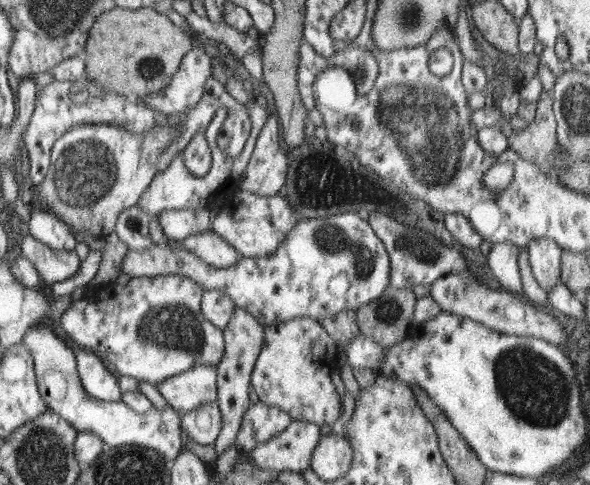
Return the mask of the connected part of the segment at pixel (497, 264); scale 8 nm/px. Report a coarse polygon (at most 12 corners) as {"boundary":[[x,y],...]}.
{"boundary":[[492,243],[486,268],[505,292],[525,297],[518,246]]}

